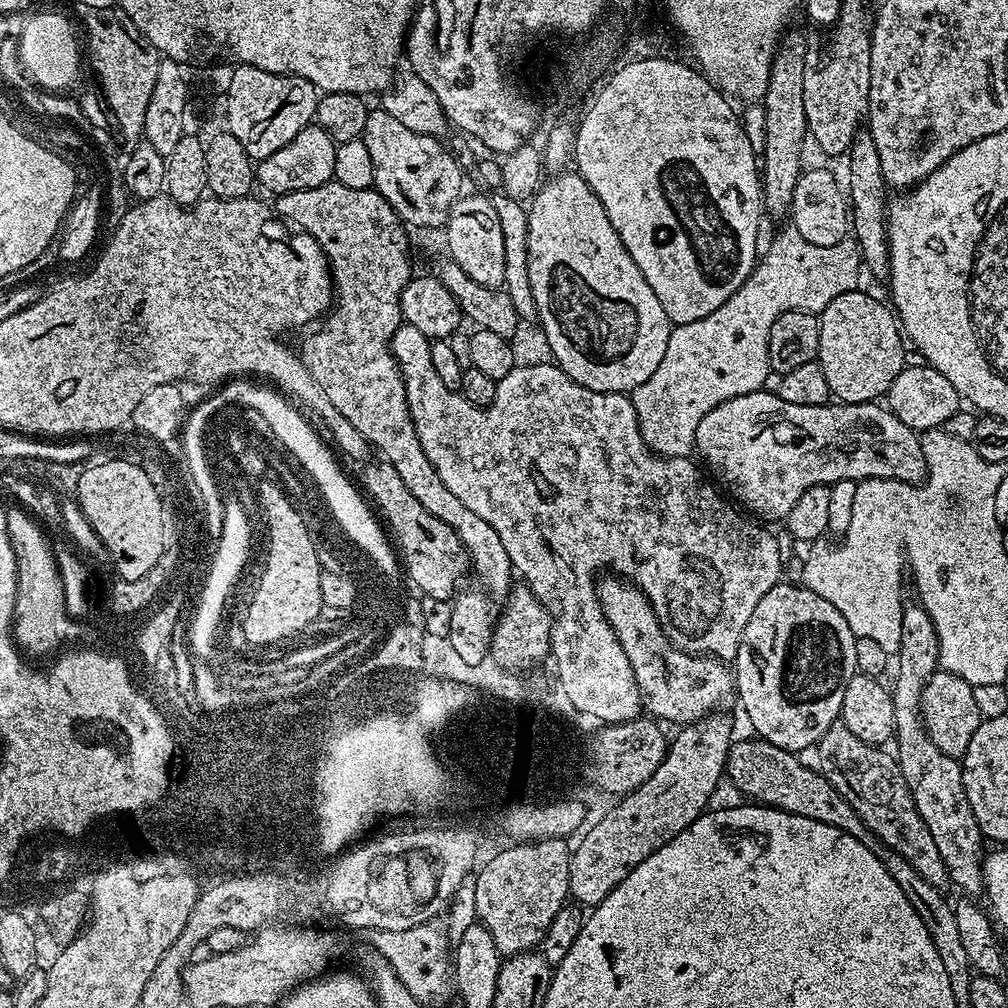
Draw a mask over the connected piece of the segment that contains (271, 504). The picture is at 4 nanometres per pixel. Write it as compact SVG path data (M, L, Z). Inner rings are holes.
M264 480L260 484L260 508L264 511L264 524L268 527L268 540L266 546L273 553L273 561L269 563L268 571L263 571L255 581L258 591L250 603L243 630L252 640L263 641L267 646L274 646L279 640L288 640L291 636L301 635L305 628L310 626L308 620L315 616L319 588L317 588L317 575L322 570L316 553L317 541L312 541L312 532L304 521L304 516L292 505L292 500L276 484Z

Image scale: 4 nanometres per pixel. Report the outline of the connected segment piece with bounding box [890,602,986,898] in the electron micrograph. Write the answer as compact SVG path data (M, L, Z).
M910 602L904 604L904 613L902 614L902 638L900 639L900 651L898 659L895 661L894 672L896 668L896 685L891 685L890 691L892 693L892 701L894 702L894 722L896 723L896 730L894 733L894 755L896 763L899 764L902 770L902 778L906 778L906 786L910 790L910 794L914 798L914 806L918 806L918 814L922 814L922 822L926 822L926 830L930 830L930 835L934 837L934 842L938 845L938 854L942 854L942 862L946 862L946 870L948 871L947 879L953 884L956 883L958 887L964 891L963 895L968 898L976 898L976 895L981 895L984 892L984 865L982 863L986 855L986 841L980 834L980 827L974 818L974 810L970 810L970 798L966 798L966 786L964 785L964 769L960 760L950 758L946 754L942 754L942 750L938 750L938 746L934 746L934 742L930 742L928 731L924 728L924 720L920 717L920 698L922 690L926 686L926 682L938 670L940 663L940 647L938 646L938 634L934 630L934 622L930 618L930 614L926 611L923 604L919 602Z

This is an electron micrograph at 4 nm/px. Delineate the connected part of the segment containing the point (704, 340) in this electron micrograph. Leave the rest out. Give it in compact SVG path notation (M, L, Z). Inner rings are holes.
M786 226L776 237L768 244L768 249L763 249L762 255L757 259L755 268L746 278L746 282L742 282L742 286L738 286L738 290L734 290L734 294L730 294L730 298L726 298L726 302L722 302L722 306L718 306L718 310L714 310L714 314L706 314L706 318L698 318L698 322L686 322L685 324L677 324L673 327L670 334L670 342L666 342L666 355L662 357L662 362L658 362L658 370L654 370L654 374L650 374L650 378L646 378L646 382L642 382L642 386L638 386L630 393L630 399L634 406L634 414L638 418L638 426L642 438L646 442L646 446L651 448L658 456L686 456L691 457L696 447L696 431L698 430L698 422L702 422L702 418L706 418L706 414L710 414L710 410L714 410L714 406L718 406L722 402L726 402L730 398L738 398L745 396L751 392L759 392L765 387L764 384L770 377L770 369L768 367L768 339L770 338L770 326L774 326L776 319L787 312L810 312L819 314L822 310L826 310L826 306L830 306L830 302L834 302L834 298L838 298L838 294L846 294L857 289L858 278L862 274L862 261L860 251L855 239L845 238L834 246L814 246L811 242L806 242L802 235L793 226Z

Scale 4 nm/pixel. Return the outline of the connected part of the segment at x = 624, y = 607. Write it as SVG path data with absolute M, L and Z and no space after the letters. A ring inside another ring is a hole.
M611 579L599 581L600 609L604 611L606 622L612 627L618 646L622 646L622 654L626 654L626 662L630 664L630 670L636 679L636 688L640 692L643 711L657 721L669 720L670 723L676 724L675 726L683 726L723 709L725 707L723 704L734 696L733 669L725 661L717 660L714 656L697 656L673 646L666 638L663 628L660 627L660 620L648 605L643 592L627 579Z

